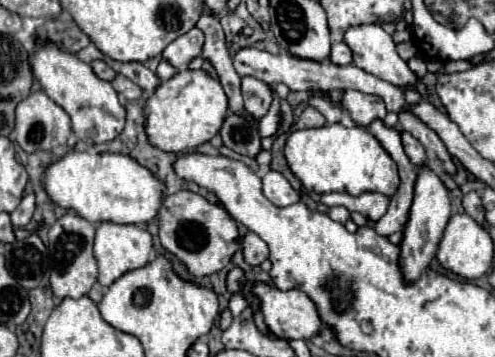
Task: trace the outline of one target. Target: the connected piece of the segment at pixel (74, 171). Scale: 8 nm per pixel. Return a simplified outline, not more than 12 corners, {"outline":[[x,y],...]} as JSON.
{"outline":[[69,150],[43,188],[89,222],[147,224],[165,182],[135,158]]}

